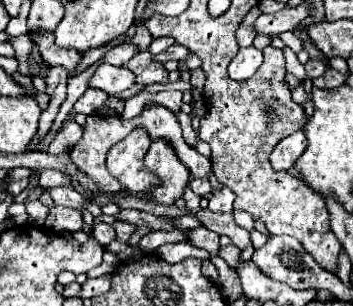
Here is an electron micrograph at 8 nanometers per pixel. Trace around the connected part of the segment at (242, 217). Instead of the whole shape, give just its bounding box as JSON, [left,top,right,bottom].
[234,209,254,231]

